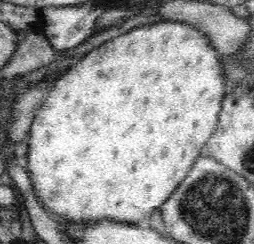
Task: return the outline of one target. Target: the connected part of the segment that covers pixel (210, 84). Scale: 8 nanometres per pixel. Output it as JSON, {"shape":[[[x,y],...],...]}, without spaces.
{"shape":[[[168,20],[161,23],[148,23],[131,31],[107,40],[99,47],[86,53],[79,63],[67,68],[56,79],[54,86],[48,92],[49,96],[36,111],[31,129],[29,130],[29,149],[27,152],[27,172],[31,178],[34,196],[52,217],[58,216],[65,222],[127,222],[128,224],[143,225],[172,196],[172,192],[190,172],[196,158],[200,157],[200,150],[210,140],[217,129],[219,114],[225,98],[224,85],[226,83],[221,57],[216,57],[209,38],[195,26],[179,20]]]}

